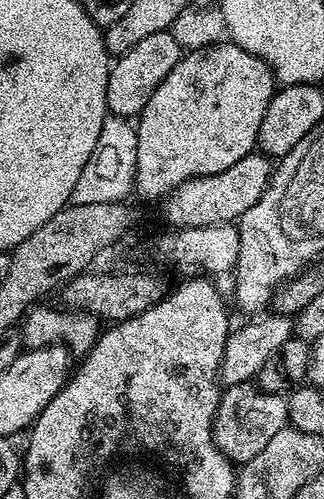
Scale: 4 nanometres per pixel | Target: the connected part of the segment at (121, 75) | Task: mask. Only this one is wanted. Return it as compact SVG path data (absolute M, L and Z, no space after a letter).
M170 30L148 34L128 54L117 57L110 65L108 74L108 90L106 91L106 111L112 116L125 116L137 118L148 106L148 98L152 98L156 86L172 74L172 66L180 62L184 55L184 49L176 40Z

